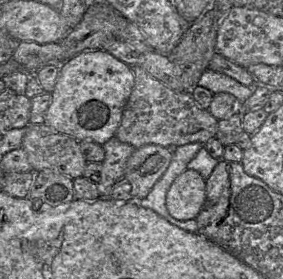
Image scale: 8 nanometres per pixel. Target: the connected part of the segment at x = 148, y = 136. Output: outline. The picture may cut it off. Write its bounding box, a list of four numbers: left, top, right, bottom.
[115,66,218,149]

